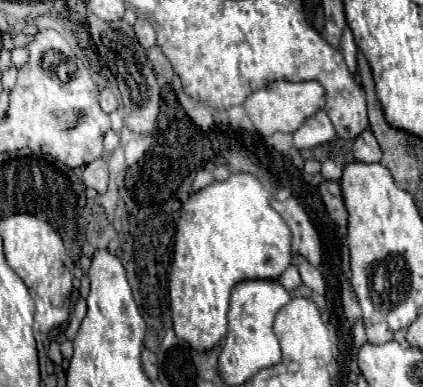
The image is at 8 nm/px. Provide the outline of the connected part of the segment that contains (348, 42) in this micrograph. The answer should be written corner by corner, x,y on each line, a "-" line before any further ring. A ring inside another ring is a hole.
346,27
344,29
344,35
342,35
342,55
344,55
344,61
348,65
348,71
352,75
356,75
356,53
358,53
358,47
354,43
354,35
352,31

